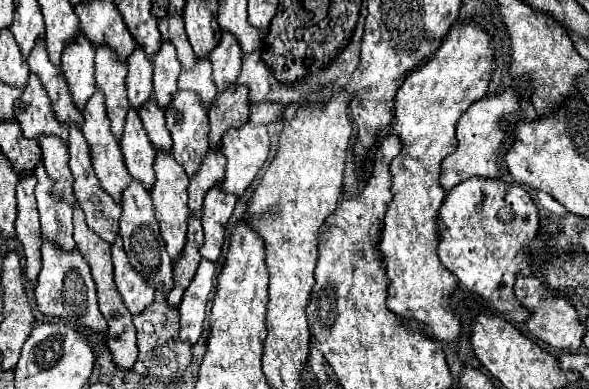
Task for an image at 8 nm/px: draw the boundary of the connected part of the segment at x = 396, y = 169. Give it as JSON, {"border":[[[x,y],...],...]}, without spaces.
{"border":[[[475,16],[467,24],[455,22],[437,52],[407,74],[395,96],[393,130],[401,136],[403,148],[391,162],[393,200],[385,212],[379,242],[389,280],[387,306],[403,320],[427,324],[425,332],[445,342],[457,340],[461,322],[447,302],[459,280],[437,258],[435,216],[445,198],[439,174],[441,160],[457,146],[455,126],[459,116],[487,94],[495,70],[493,40],[481,22],[481,16]]]}

